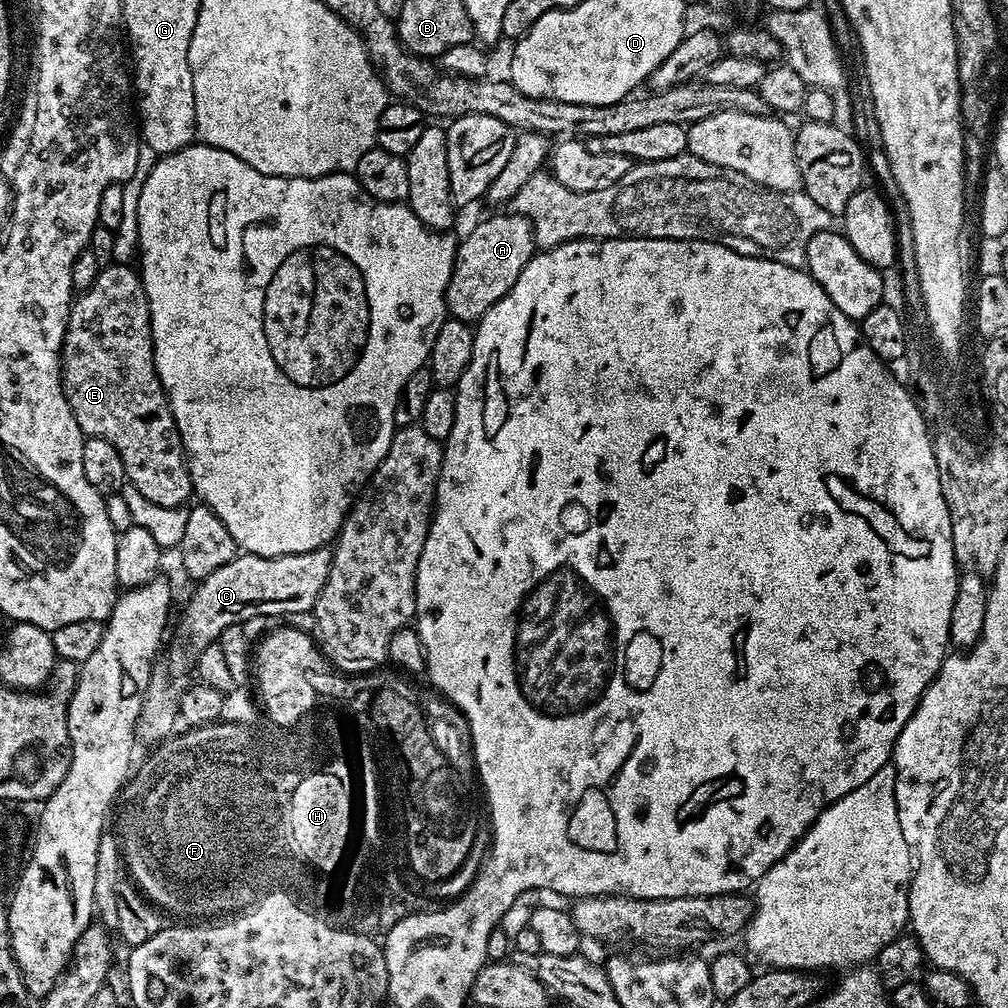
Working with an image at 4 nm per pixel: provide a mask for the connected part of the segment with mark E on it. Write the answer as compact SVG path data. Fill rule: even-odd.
M109 264L101 267L98 278L84 292L79 293L72 301L72 307L68 309L68 325L64 335L64 347L60 350L60 379L64 383L64 393L70 402L70 410L74 410L74 418L78 418L78 426L84 431L85 437L105 439L114 446L122 458L122 466L125 467L127 483L132 484L152 504L158 506L170 506L178 508L189 503L188 496L193 495L192 479L188 477L188 466L184 458L184 447L178 434L178 426L172 417L172 411L168 405L168 395L164 392L162 382L156 373L156 363L152 353L152 323L150 322L150 310L144 284L140 280L139 271L135 267L126 264Z

